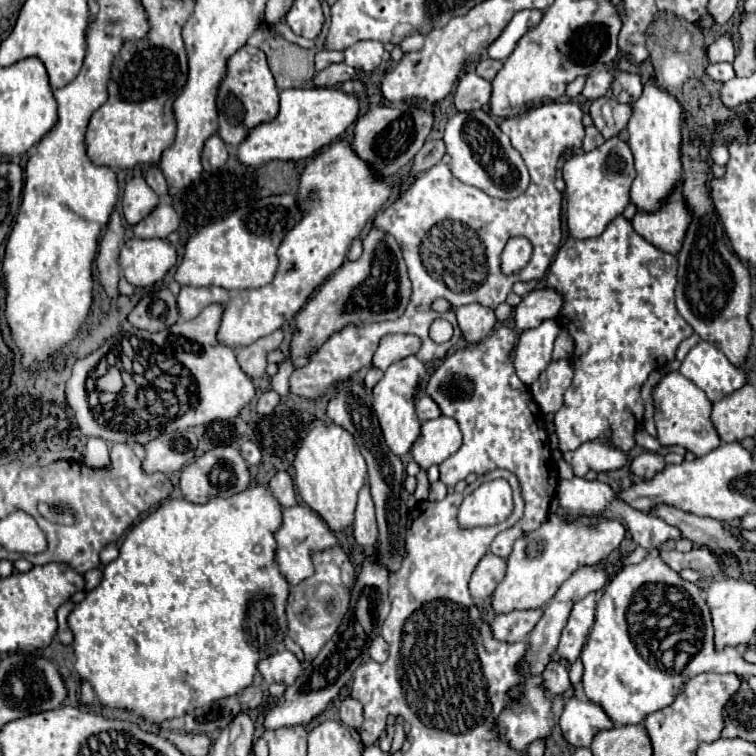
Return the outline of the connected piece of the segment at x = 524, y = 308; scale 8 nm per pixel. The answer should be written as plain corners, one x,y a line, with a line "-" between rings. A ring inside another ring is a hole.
540,287
528,293
518,307
514,307
514,321
520,331
538,327
546,319
556,319
560,315
560,307
564,299
560,291
552,291
550,287

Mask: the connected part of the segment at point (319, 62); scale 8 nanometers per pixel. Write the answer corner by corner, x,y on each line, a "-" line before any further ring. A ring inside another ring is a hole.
322,49
322,51
316,53
316,59
314,59
316,73
320,73
320,71
324,71
328,65
332,65
332,63
340,63
340,61
344,61
344,55
342,55
342,53

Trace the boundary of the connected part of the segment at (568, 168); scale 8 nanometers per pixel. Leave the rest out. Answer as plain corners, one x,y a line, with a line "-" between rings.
620,137
608,139
598,149
576,155
562,167
562,177
566,181
566,227
568,235
574,239
590,239
600,235
606,225
618,217
626,205
630,203
630,187
632,179
636,179
634,159
628,143
624,143

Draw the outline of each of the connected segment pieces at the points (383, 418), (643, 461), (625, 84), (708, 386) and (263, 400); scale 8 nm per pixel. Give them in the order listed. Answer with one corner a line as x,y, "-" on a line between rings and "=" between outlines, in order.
410,355
410,357
402,359
402,361
398,361
398,363
392,363
388,367
388,371
384,373
384,377
372,389
372,393
374,393
372,411
376,413
376,417
380,421
382,437
386,441
386,445
396,455
408,453
410,447
414,445
416,437
420,435
420,421
416,417
416,411
414,411
414,401
416,401
416,393
420,389
420,381
424,377
426,377
424,364
420,363
414,355
=
640,453
630,461
630,471
642,479
650,479
656,471
664,469
666,461
656,453
=
616,73
614,75
614,81
612,81
612,91
614,91
614,97
620,101
620,103
636,103
636,99
640,99
642,95
642,81
640,81
640,75
634,75
634,73
=
700,341
694,349
690,349
682,361
680,373
696,383
712,403
746,383
746,371
732,365
728,357
708,341
=
266,391
266,393
260,395
256,411
262,413
262,415
268,415
268,413
272,413
278,407
278,403
280,403
280,395
276,391

